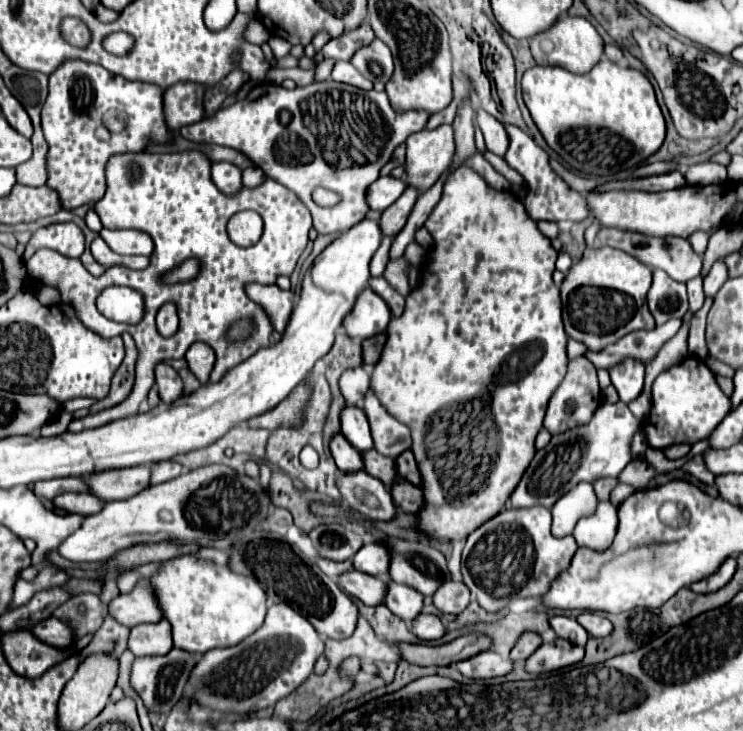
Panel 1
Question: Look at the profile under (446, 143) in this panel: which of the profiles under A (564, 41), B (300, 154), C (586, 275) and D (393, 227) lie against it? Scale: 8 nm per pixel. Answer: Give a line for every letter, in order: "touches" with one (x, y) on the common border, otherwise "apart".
A: apart
B: touches (413, 133)
C: apart
D: touches (414, 186)

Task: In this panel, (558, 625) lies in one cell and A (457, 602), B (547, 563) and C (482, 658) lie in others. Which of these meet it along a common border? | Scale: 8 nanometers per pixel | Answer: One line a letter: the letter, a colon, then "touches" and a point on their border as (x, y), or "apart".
A: apart
B: apart
C: apart

